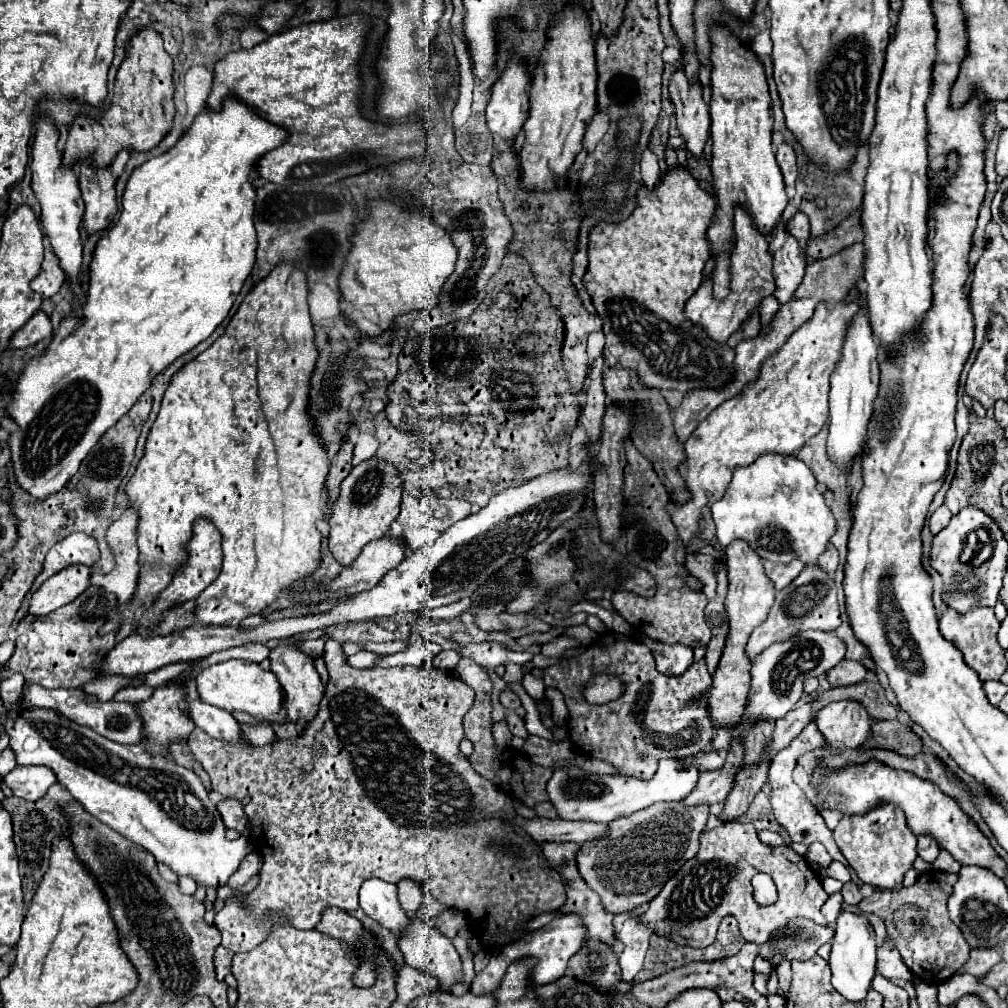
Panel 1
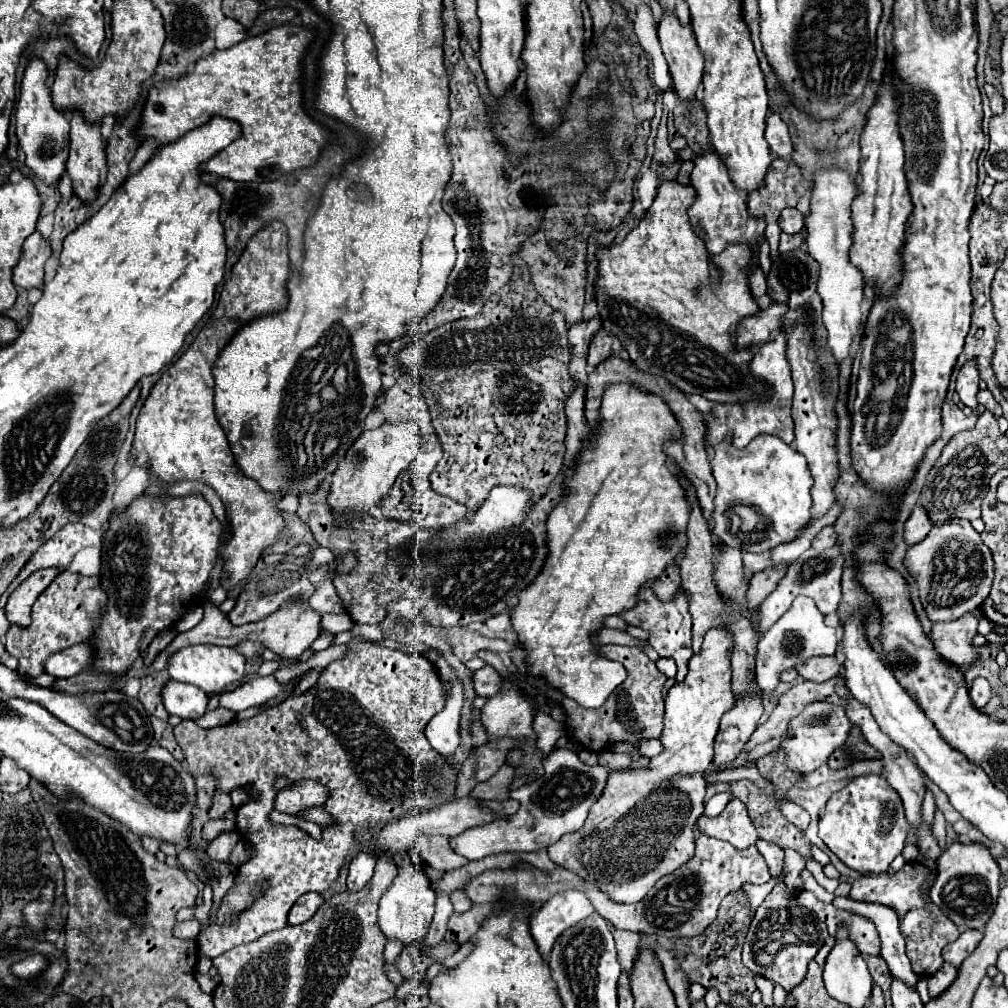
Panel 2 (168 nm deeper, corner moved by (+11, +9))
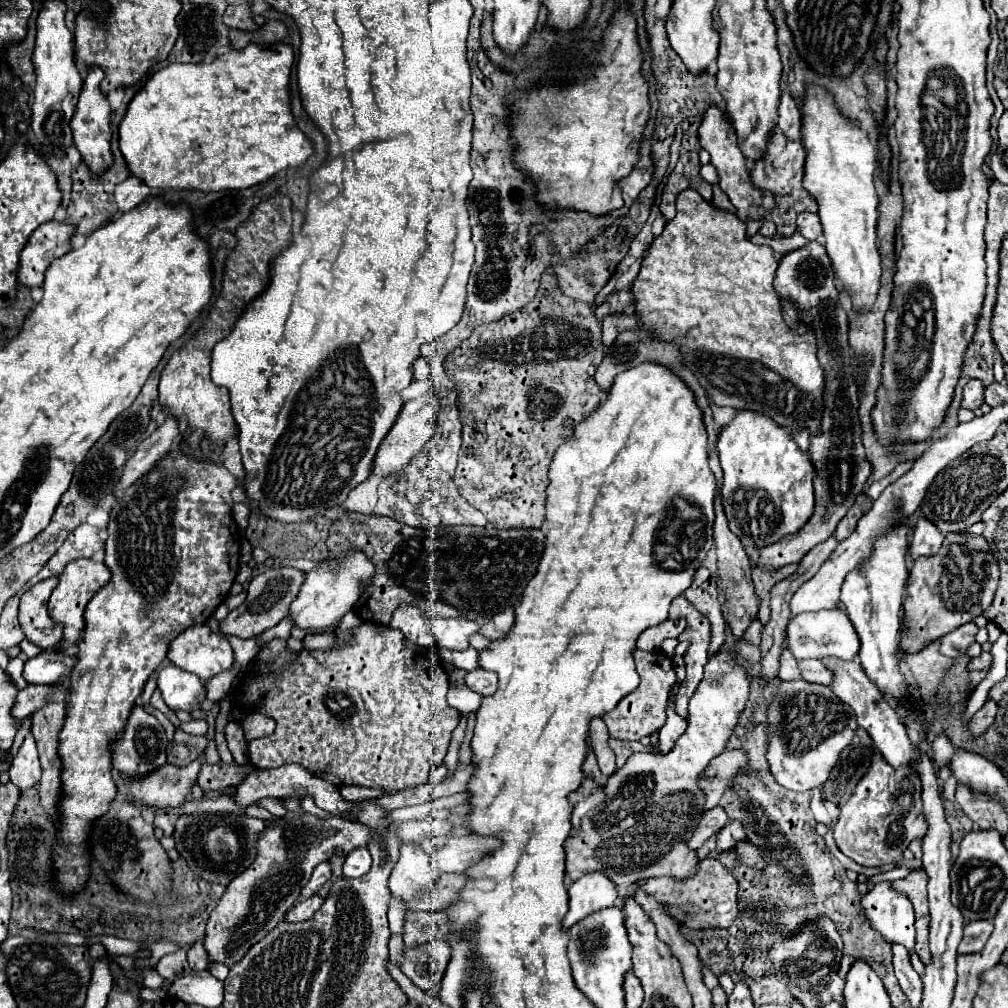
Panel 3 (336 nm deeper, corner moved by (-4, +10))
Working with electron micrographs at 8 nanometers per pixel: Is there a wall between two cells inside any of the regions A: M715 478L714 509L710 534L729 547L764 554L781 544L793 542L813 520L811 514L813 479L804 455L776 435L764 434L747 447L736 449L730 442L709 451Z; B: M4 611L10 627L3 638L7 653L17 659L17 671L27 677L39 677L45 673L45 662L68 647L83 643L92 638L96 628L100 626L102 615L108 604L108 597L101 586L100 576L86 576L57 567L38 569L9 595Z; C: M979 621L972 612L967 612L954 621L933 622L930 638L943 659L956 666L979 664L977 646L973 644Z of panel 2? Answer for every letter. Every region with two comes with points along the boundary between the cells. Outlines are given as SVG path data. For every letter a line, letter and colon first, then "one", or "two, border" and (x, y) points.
A: one
B: two, border (61, 570), (32, 604), (30, 622), (24, 626), (15, 623), (10, 624)
C: one

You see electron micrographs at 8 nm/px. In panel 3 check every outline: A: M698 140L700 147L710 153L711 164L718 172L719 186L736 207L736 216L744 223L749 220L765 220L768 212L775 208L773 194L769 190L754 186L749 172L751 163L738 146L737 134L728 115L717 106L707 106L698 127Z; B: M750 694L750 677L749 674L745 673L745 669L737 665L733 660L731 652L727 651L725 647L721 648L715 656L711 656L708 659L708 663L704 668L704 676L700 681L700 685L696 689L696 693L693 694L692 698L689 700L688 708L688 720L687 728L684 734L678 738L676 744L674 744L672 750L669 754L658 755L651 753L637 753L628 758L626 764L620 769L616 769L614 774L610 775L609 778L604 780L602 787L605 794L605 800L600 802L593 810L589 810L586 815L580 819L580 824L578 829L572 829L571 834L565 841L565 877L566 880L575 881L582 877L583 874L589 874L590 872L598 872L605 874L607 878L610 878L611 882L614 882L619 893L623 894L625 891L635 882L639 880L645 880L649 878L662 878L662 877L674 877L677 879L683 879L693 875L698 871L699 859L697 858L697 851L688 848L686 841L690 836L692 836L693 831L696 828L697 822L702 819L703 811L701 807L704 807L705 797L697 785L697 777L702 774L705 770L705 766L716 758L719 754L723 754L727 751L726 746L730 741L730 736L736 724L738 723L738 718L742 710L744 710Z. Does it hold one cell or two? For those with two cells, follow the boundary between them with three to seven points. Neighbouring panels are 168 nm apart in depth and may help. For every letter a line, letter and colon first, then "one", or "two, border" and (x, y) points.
A: one
B: one

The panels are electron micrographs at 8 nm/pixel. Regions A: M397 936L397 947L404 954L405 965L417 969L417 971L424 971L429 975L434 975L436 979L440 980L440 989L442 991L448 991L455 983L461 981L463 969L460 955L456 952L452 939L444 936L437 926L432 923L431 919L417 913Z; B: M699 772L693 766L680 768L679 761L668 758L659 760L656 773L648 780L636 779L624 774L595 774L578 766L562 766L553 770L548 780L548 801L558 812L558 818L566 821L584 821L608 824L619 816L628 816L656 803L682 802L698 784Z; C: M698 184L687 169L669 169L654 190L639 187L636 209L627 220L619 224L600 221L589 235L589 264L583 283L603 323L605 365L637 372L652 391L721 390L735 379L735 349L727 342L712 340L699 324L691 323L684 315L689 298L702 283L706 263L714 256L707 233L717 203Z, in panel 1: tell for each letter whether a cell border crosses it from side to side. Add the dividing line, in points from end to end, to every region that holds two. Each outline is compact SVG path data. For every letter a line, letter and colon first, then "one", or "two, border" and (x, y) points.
A: one
B: one
C: one

